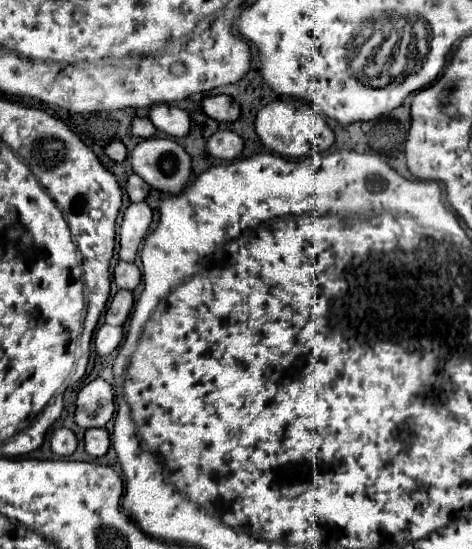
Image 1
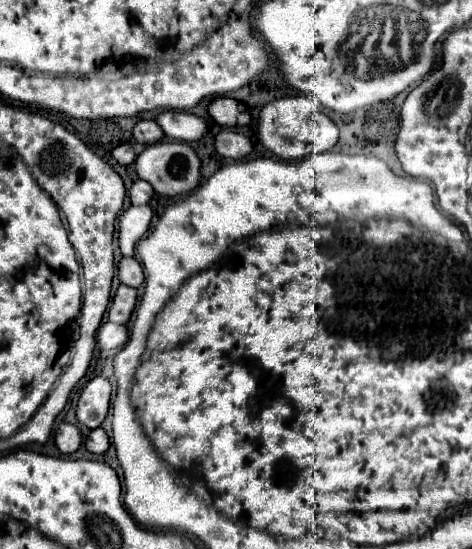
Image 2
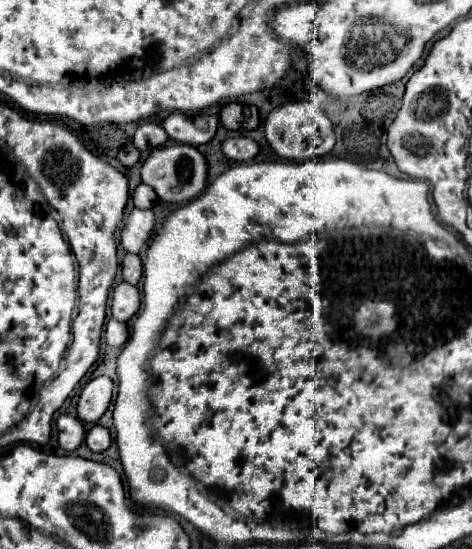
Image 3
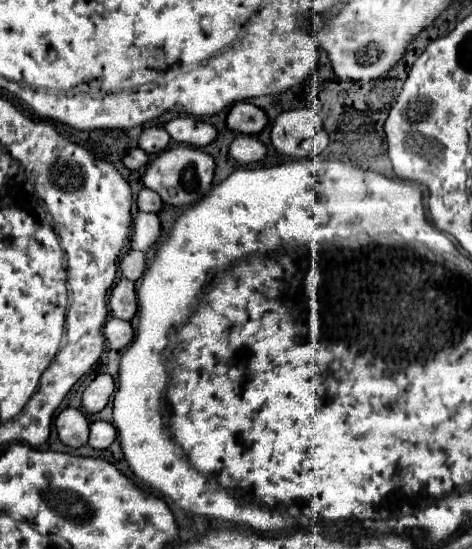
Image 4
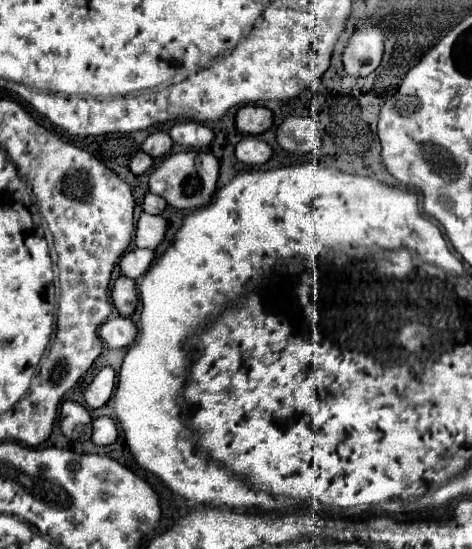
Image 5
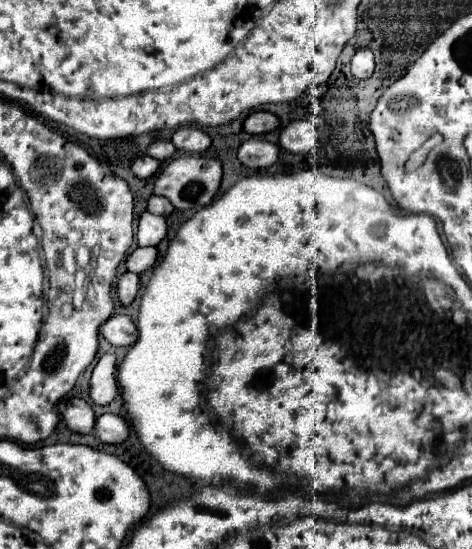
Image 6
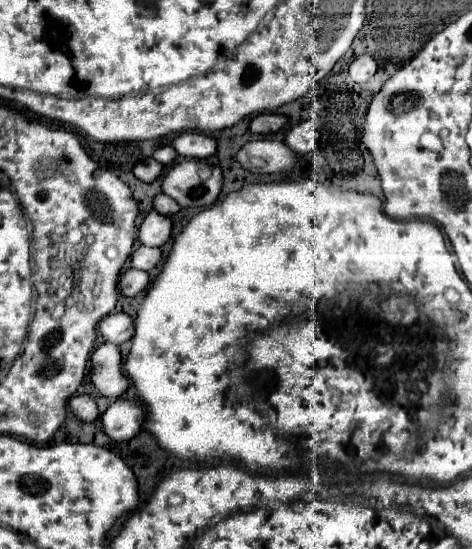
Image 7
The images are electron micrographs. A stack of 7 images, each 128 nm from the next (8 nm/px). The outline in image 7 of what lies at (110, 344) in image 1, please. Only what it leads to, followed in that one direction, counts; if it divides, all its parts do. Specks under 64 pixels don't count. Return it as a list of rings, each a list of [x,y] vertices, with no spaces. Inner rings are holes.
[[[112,312],[100,322],[98,328],[100,328],[104,340],[112,342],[116,346],[120,346],[122,342],[128,342],[134,336],[134,322],[128,314]]]

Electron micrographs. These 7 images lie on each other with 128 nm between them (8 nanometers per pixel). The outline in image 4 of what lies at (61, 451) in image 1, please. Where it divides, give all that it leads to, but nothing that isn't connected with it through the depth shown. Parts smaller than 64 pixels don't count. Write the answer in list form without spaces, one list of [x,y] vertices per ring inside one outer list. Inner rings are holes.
[[[66,408],[56,416],[56,430],[66,446],[80,448],[88,442],[88,420],[76,408]]]

